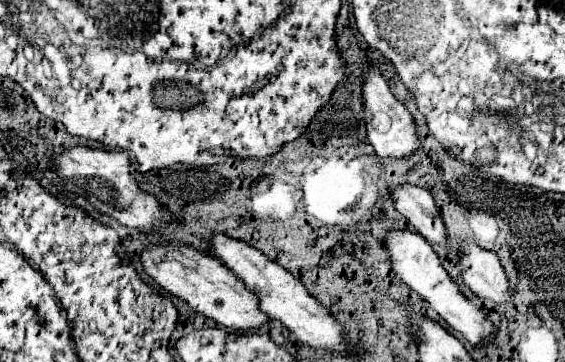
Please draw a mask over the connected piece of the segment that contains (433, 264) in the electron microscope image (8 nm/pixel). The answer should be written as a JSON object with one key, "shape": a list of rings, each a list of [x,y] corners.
{"shape":[[[404,228],[404,230],[390,230],[382,238],[382,246],[384,246],[384,250],[390,256],[390,270],[392,270],[392,274],[402,284],[406,284],[410,290],[420,294],[430,304],[430,308],[436,310],[448,322],[448,326],[452,326],[454,330],[462,332],[464,338],[472,346],[480,346],[488,338],[496,336],[496,326],[492,326],[492,322],[486,318],[486,314],[478,306],[474,306],[472,302],[466,300],[466,296],[458,290],[458,284],[442,268],[442,264],[440,264],[436,252],[432,250],[432,246],[426,242],[426,238],[422,238],[422,234],[410,232],[408,228]]]}

